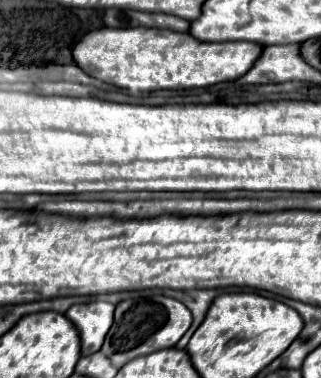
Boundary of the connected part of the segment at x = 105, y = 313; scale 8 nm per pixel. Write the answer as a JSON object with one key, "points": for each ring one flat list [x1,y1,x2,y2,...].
{"points":[[92,301,82,305,72,305,66,317,76,325,82,339,82,355,100,351,104,337,114,321,114,305,104,301]]}

